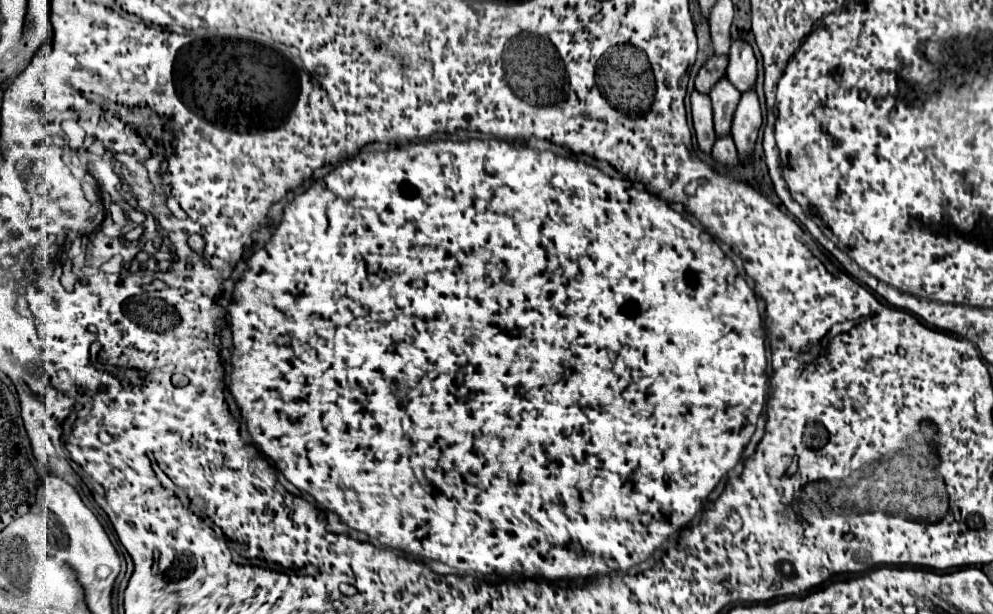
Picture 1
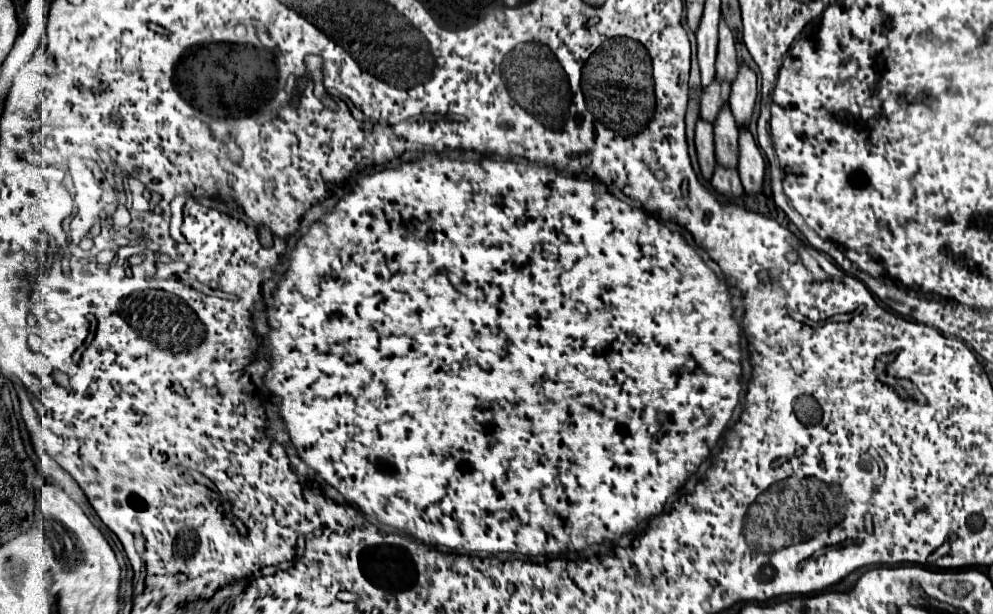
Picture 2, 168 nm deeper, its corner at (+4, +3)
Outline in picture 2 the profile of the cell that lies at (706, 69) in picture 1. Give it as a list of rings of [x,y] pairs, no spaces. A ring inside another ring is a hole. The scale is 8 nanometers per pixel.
[[[714,81],[708,89],[704,89],[702,93],[702,119],[706,123],[714,123],[714,117],[718,117],[718,109],[722,109],[722,105],[728,103],[730,97],[730,83],[726,81]]]

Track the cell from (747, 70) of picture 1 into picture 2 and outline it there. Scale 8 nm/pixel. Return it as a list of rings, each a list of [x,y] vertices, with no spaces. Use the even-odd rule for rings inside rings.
[[[740,67],[738,77],[732,85],[732,95],[730,95],[730,109],[734,113],[734,121],[738,127],[750,123],[754,103],[756,103],[756,73],[748,67]]]

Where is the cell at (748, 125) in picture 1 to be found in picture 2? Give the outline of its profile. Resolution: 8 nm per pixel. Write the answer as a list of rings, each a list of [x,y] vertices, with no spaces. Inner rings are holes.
[[[740,129],[740,163],[738,173],[744,185],[746,195],[756,195],[762,191],[764,185],[764,171],[766,163],[764,157],[748,129]]]

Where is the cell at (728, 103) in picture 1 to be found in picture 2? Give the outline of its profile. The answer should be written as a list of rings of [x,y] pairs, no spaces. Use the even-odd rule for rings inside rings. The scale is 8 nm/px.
[[[724,107],[714,123],[716,159],[722,165],[738,167],[738,127],[734,123],[730,107]]]

